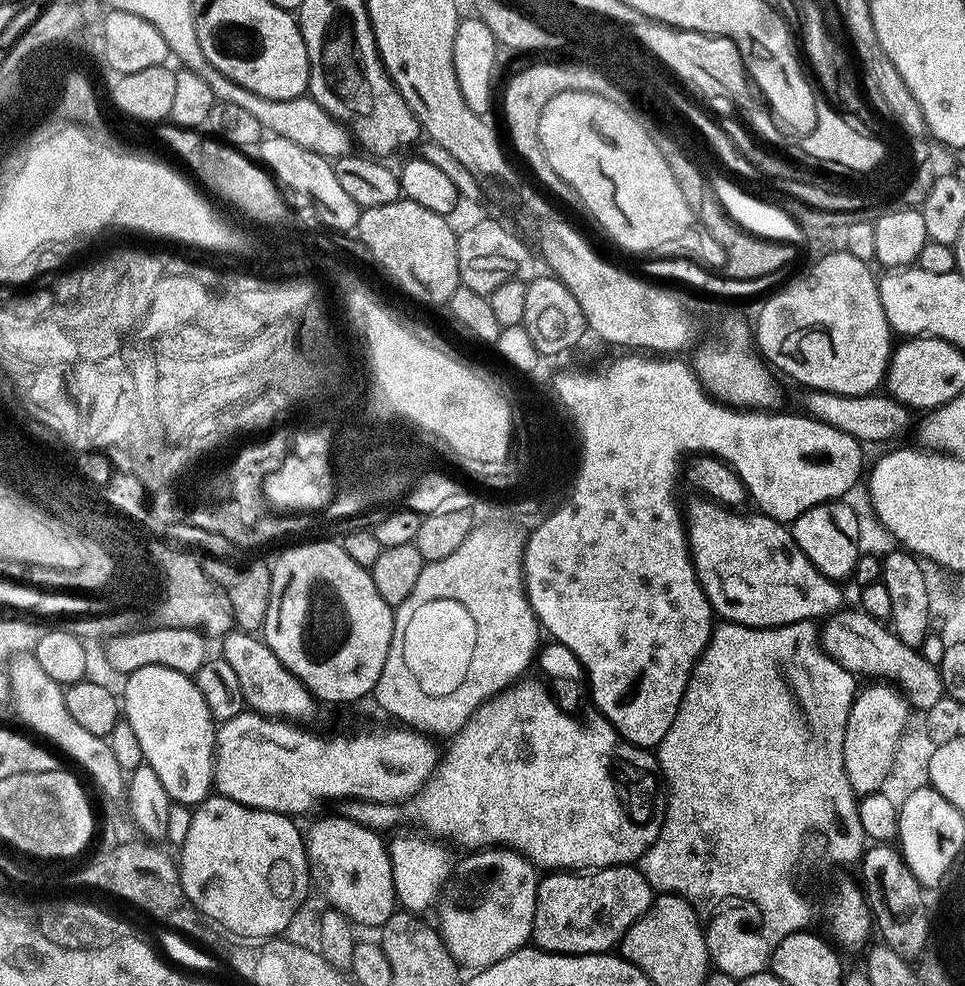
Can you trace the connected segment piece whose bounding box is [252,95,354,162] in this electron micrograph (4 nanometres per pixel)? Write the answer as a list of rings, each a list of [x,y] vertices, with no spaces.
[[[311,95],[299,96],[293,100],[271,100],[260,96],[256,100],[252,116],[265,133],[268,131],[272,136],[294,142],[294,146],[302,146],[302,150],[310,150],[333,162],[353,155],[353,133],[339,120],[335,120],[322,106],[318,106],[318,102],[313,100]]]

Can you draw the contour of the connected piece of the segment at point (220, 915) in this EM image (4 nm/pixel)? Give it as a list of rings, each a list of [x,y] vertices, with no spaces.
[[[219,794],[209,796],[193,811],[190,834],[178,852],[180,881],[188,901],[233,937],[248,942],[267,942],[283,937],[300,909],[309,903],[308,887],[314,884],[305,833],[292,828],[287,836],[284,833],[287,824],[290,824],[289,817],[280,816],[277,812],[247,808]]]

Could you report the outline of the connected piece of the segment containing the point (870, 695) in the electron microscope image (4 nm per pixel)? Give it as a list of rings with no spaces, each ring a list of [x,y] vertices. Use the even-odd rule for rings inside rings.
[[[874,682],[859,691],[849,714],[844,746],[845,770],[857,797],[881,793],[894,768],[911,716],[908,701],[889,683]]]

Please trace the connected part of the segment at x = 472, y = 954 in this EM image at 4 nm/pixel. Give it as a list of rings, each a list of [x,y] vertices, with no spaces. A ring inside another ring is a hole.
[[[490,848],[487,850],[480,850],[480,851],[477,851],[475,854],[468,854],[465,856],[468,856],[468,857],[466,857],[465,860],[461,862],[461,864],[459,861],[459,863],[457,863],[455,865],[454,882],[449,883],[447,885],[446,891],[443,893],[443,896],[442,896],[442,901],[439,903],[438,913],[440,912],[440,924],[438,923],[438,931],[439,931],[440,935],[444,937],[445,944],[448,945],[448,953],[456,959],[457,964],[463,966],[465,969],[476,968],[476,969],[472,969],[472,970],[483,970],[485,968],[492,968],[492,967],[494,967],[495,964],[498,964],[498,963],[502,962],[503,960],[509,959],[514,955],[523,953],[525,951],[525,949],[527,949],[529,947],[529,945],[531,945],[528,943],[531,942],[532,935],[534,935],[536,932],[536,916],[537,916],[537,920],[538,920],[538,913],[541,911],[541,907],[540,907],[540,882],[542,879],[542,872],[541,872],[541,869],[537,868],[536,865],[532,864],[528,859],[525,858],[525,856],[523,856],[522,854],[518,854],[517,852],[511,852],[510,849],[508,849],[508,848]]]

